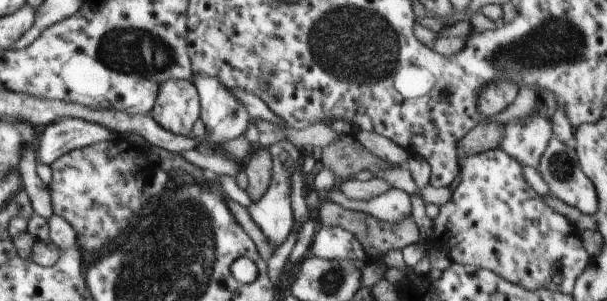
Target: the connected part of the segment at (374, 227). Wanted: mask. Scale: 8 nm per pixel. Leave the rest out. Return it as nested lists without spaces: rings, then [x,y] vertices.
[[[322,199],[322,204],[318,207],[318,219],[323,226],[338,226],[349,231],[359,241],[364,253],[372,260],[379,260],[389,249],[402,249],[408,244],[419,241],[419,229],[413,222],[412,216],[407,216],[398,224],[389,224],[358,210],[344,209],[337,203]]]

